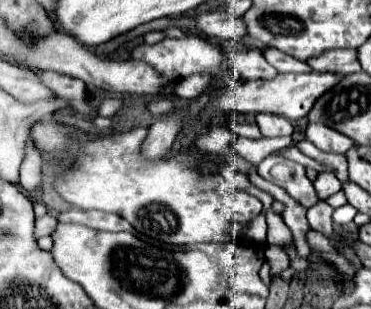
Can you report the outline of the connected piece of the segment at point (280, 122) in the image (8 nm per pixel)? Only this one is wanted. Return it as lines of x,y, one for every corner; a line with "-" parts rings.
256,115
256,123
262,131
264,137
280,137
280,135
292,135
294,127
290,125
288,119
278,117
278,115

